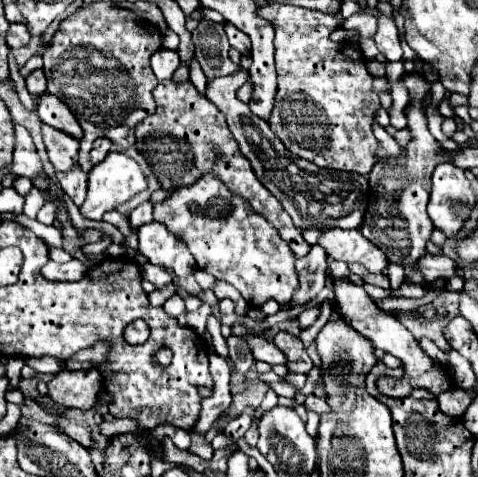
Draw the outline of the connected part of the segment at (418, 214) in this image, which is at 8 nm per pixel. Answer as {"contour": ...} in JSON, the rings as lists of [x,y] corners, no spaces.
{"contour":[[[419,72],[405,74],[405,86],[411,92],[411,106],[407,110],[407,128],[411,130],[411,142],[405,146],[407,156],[403,160],[381,160],[379,164],[373,166],[369,172],[369,186],[371,186],[371,204],[365,212],[363,228],[361,234],[371,240],[391,264],[399,264],[405,270],[405,278],[411,284],[423,286],[425,294],[437,294],[445,292],[445,280],[439,278],[435,282],[427,282],[423,278],[423,272],[417,268],[417,262],[421,256],[427,256],[427,240],[431,238],[433,224],[427,216],[427,202],[429,202],[429,192],[431,192],[431,174],[437,164],[441,164],[439,156],[439,144],[427,130],[427,118],[425,110],[421,106],[425,92],[429,90],[427,82]]]}

